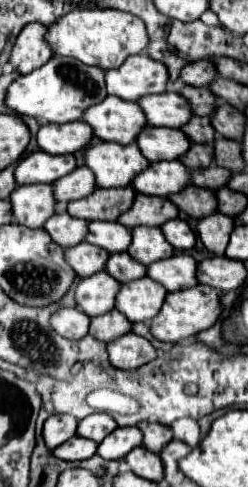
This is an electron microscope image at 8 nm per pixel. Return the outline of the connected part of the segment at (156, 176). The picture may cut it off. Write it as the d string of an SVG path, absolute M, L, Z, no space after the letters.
M159 161L151 163L147 169L137 173L131 181L131 187L143 195L167 197L177 193L187 185L187 167L179 161Z

